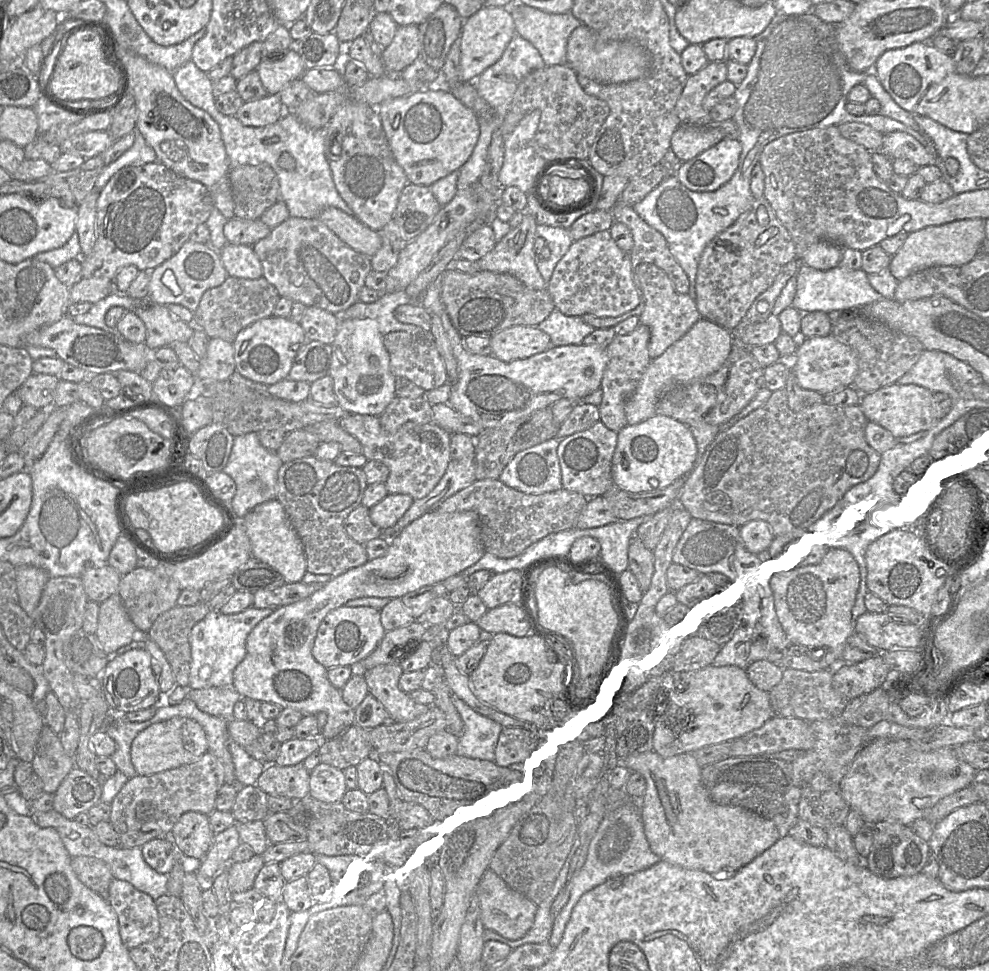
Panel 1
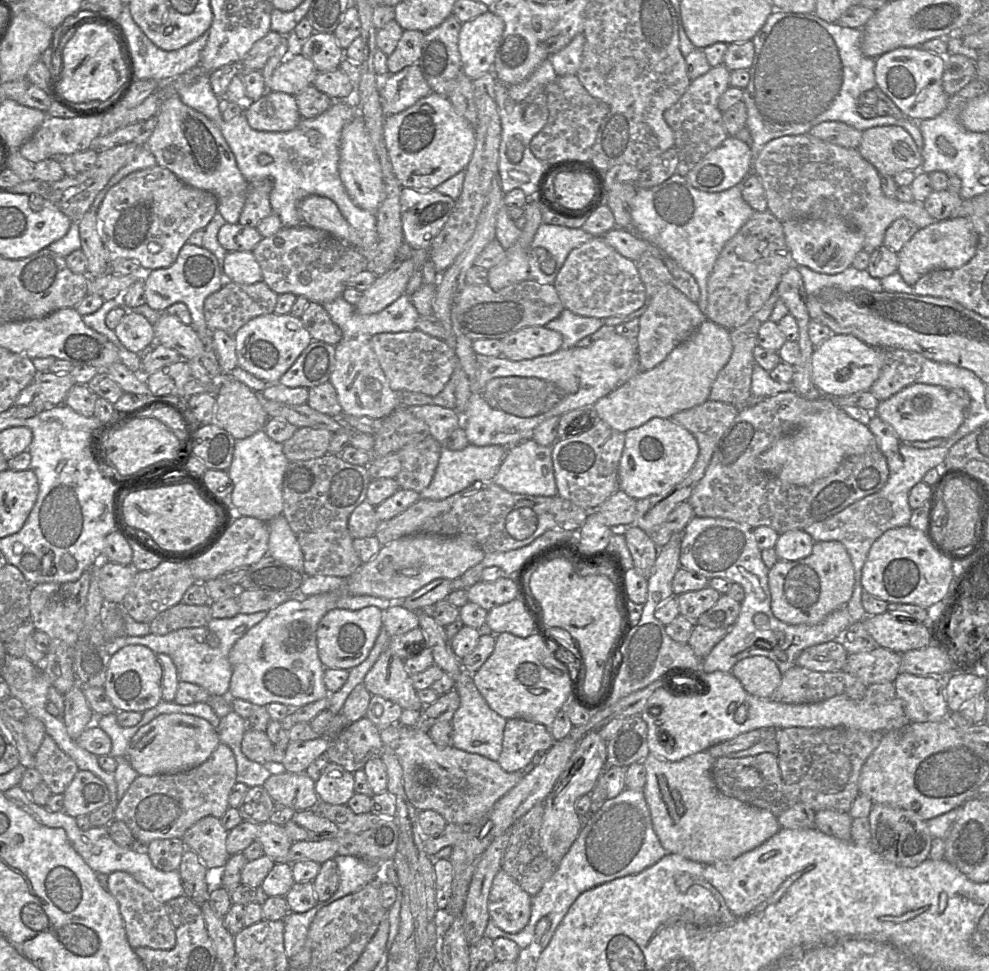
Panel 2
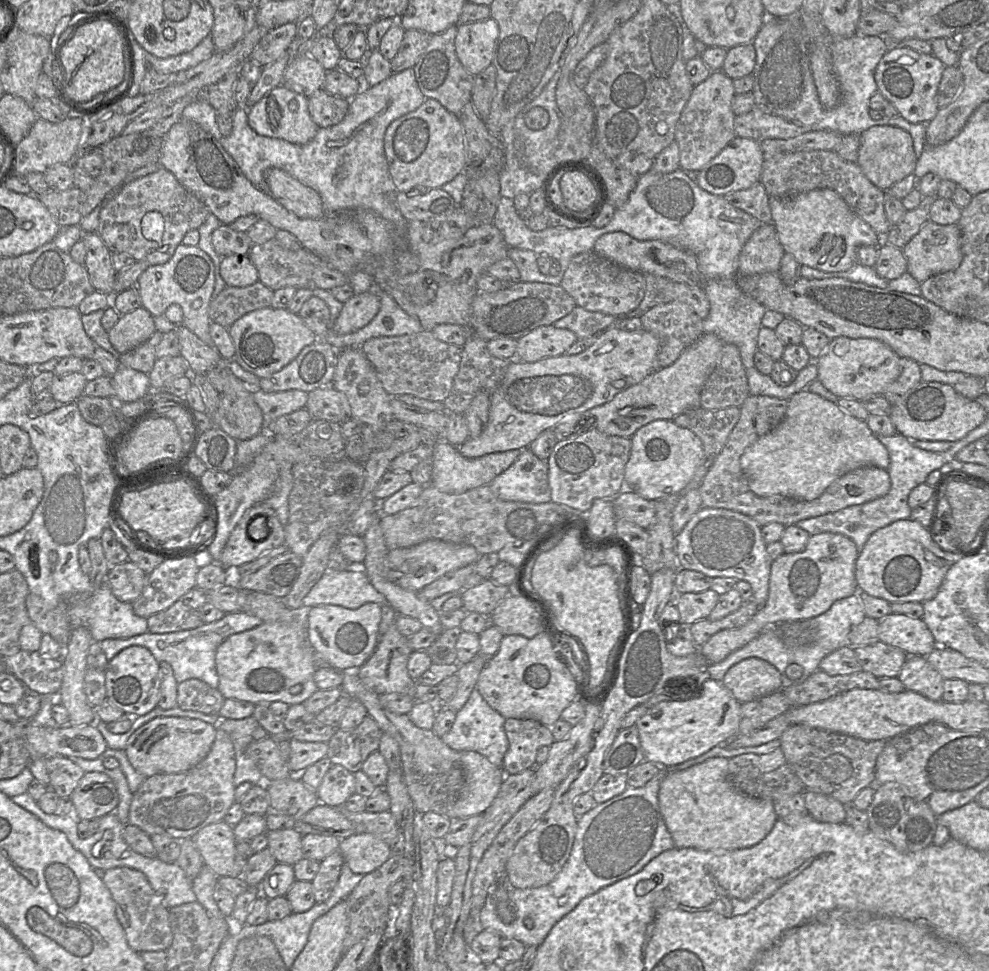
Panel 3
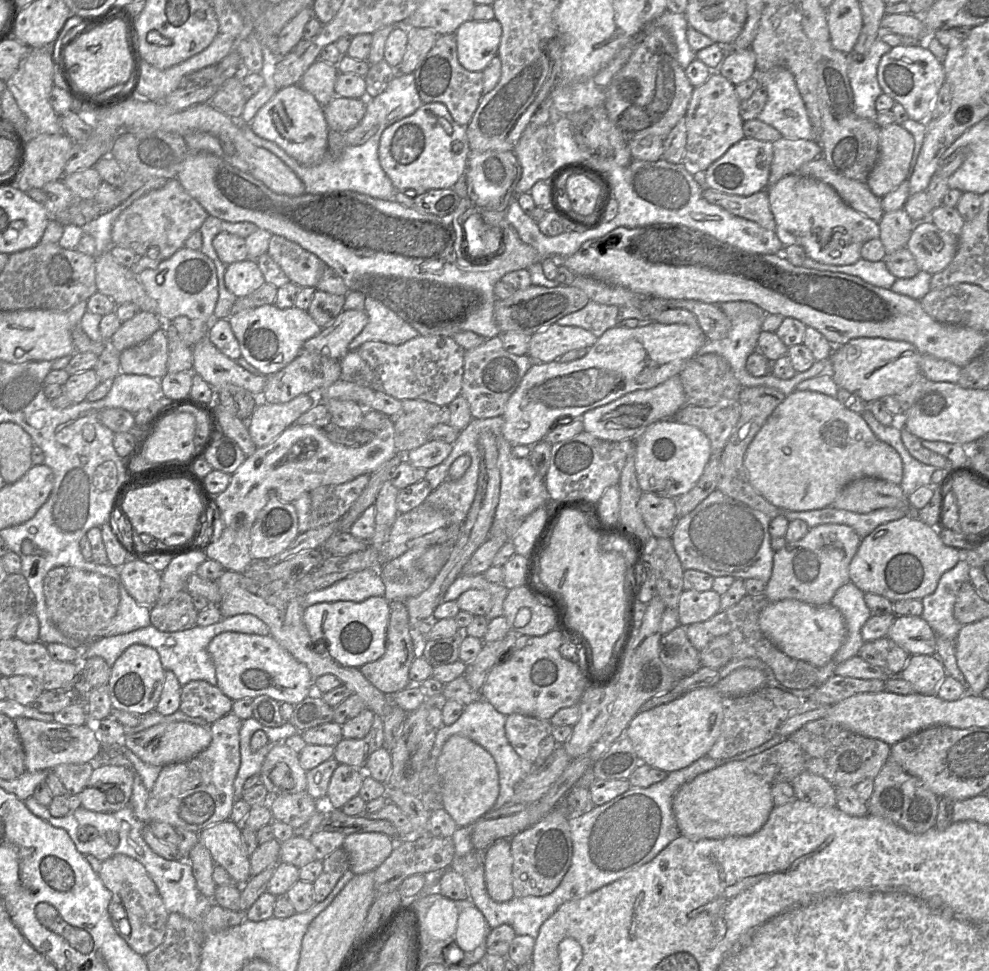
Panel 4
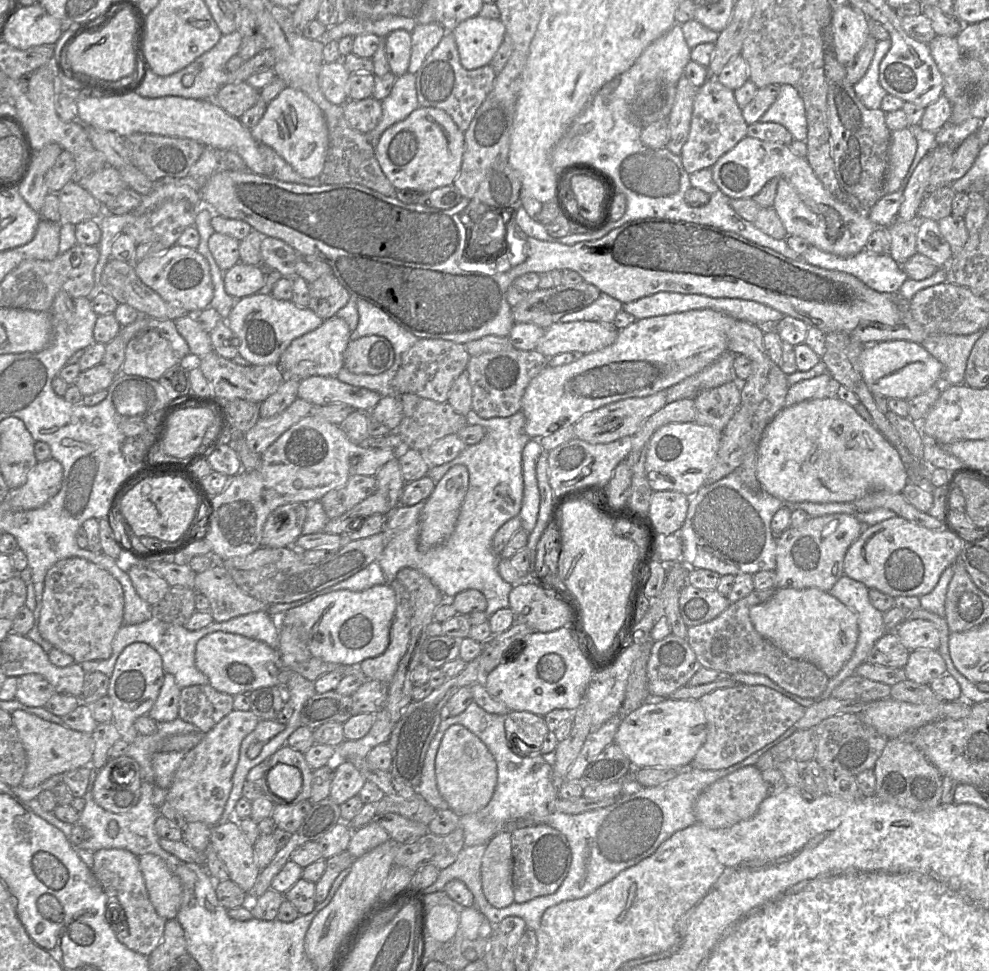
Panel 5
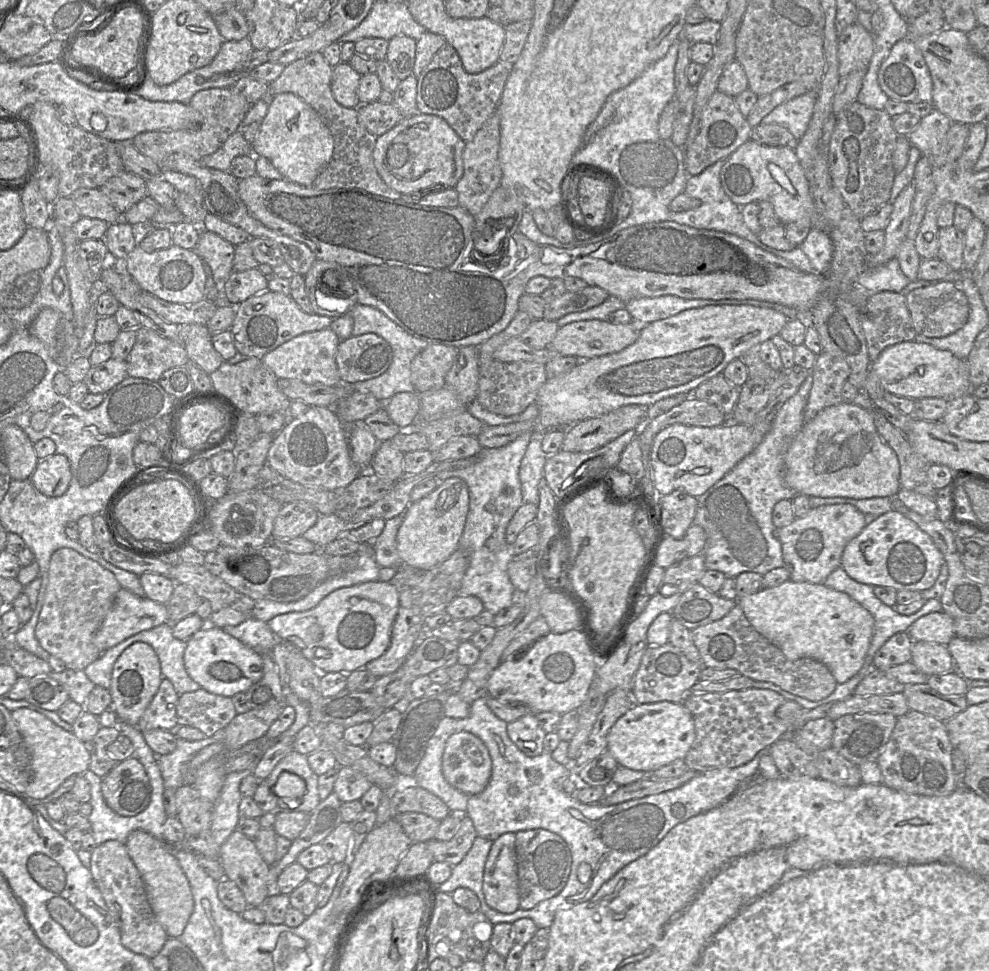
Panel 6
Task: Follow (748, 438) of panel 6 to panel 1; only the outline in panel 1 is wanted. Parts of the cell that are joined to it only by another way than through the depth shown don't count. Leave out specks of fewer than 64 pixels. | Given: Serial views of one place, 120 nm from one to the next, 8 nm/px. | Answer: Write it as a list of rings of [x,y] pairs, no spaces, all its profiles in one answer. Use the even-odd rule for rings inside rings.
[[[654,415],[636,425],[626,425],[618,432],[612,458],[613,484],[630,493],[660,491],[689,475],[696,460],[697,444],[690,428],[671,417]]]

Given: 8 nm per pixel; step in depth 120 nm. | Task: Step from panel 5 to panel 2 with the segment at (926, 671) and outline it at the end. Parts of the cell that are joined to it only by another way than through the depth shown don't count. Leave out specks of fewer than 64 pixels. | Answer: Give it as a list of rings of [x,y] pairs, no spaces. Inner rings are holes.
[[[900,672],[894,683],[896,697],[903,701],[910,722],[946,720],[950,711],[944,696],[946,677],[916,676]]]

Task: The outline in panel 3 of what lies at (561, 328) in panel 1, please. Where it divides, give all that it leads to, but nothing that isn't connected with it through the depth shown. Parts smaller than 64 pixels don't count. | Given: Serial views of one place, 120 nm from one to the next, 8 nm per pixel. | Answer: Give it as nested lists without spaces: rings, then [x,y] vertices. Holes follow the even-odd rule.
[[[576,306],[568,315],[555,321],[555,328],[563,328],[572,331],[577,338],[585,339],[597,333],[602,333],[613,323],[616,326],[623,321],[622,316],[613,316],[601,312],[593,312]]]

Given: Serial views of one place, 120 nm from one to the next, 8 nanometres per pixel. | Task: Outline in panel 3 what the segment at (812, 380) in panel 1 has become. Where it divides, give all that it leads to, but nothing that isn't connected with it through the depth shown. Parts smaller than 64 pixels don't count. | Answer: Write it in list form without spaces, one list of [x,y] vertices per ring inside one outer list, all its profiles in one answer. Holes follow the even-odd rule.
[[[836,337],[820,357],[812,361],[817,364],[817,379],[827,390],[838,398],[858,401],[869,395],[883,395],[901,373],[900,357],[889,346],[872,338]]]

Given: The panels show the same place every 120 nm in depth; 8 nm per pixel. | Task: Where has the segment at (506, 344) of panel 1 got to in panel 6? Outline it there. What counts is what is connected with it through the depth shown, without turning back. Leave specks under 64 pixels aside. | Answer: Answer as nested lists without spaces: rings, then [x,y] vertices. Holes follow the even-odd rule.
[[[580,320],[559,327],[550,347],[563,356],[586,360],[617,353],[632,345],[639,337],[641,327],[634,321],[628,324],[612,324],[607,320]]]

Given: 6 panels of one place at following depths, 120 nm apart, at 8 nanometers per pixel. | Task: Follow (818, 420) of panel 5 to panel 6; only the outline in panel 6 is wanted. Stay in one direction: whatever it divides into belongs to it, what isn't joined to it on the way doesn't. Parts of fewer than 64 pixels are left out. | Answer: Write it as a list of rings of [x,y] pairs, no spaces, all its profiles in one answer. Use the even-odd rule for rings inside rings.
[[[850,402],[827,407],[805,422],[785,457],[786,483],[807,496],[894,498],[901,489],[899,475],[897,455],[879,435],[872,413]]]

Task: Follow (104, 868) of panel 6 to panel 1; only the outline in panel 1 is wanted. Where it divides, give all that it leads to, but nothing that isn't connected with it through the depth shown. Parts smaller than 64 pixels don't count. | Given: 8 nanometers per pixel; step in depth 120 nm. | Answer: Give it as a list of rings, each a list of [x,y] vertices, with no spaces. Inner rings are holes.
[[[117,879],[112,881],[110,892],[121,939],[129,950],[159,936],[161,924],[155,899],[132,884]]]

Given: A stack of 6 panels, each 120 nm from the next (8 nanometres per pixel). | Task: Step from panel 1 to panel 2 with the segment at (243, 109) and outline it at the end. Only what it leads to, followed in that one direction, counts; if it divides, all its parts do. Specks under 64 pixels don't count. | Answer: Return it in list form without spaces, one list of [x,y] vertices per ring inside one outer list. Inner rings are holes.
[[[269,91],[253,102],[245,102],[244,114],[250,127],[257,131],[288,132],[302,117],[295,96]]]

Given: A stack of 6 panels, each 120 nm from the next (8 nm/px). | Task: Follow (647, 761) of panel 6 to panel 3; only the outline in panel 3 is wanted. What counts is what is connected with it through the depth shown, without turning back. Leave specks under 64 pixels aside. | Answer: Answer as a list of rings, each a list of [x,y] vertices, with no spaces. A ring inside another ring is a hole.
[[[712,678],[703,682],[695,698],[654,705],[635,723],[645,760],[660,766],[673,766],[726,744],[738,733],[740,706],[723,683]]]

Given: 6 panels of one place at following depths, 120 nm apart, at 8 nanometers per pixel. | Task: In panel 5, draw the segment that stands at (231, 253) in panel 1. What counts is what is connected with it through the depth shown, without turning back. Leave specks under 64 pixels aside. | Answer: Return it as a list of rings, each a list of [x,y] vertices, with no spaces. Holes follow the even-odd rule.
[[[238,262],[223,273],[224,288],[234,299],[241,299],[261,291],[265,285],[265,277],[262,265]]]

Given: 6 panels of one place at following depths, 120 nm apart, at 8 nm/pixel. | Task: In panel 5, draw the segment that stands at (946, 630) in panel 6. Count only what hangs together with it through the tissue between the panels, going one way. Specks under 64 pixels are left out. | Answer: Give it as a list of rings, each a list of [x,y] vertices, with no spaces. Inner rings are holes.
[[[924,619],[904,620],[894,631],[900,642],[909,650],[937,650],[939,632],[935,625]]]

